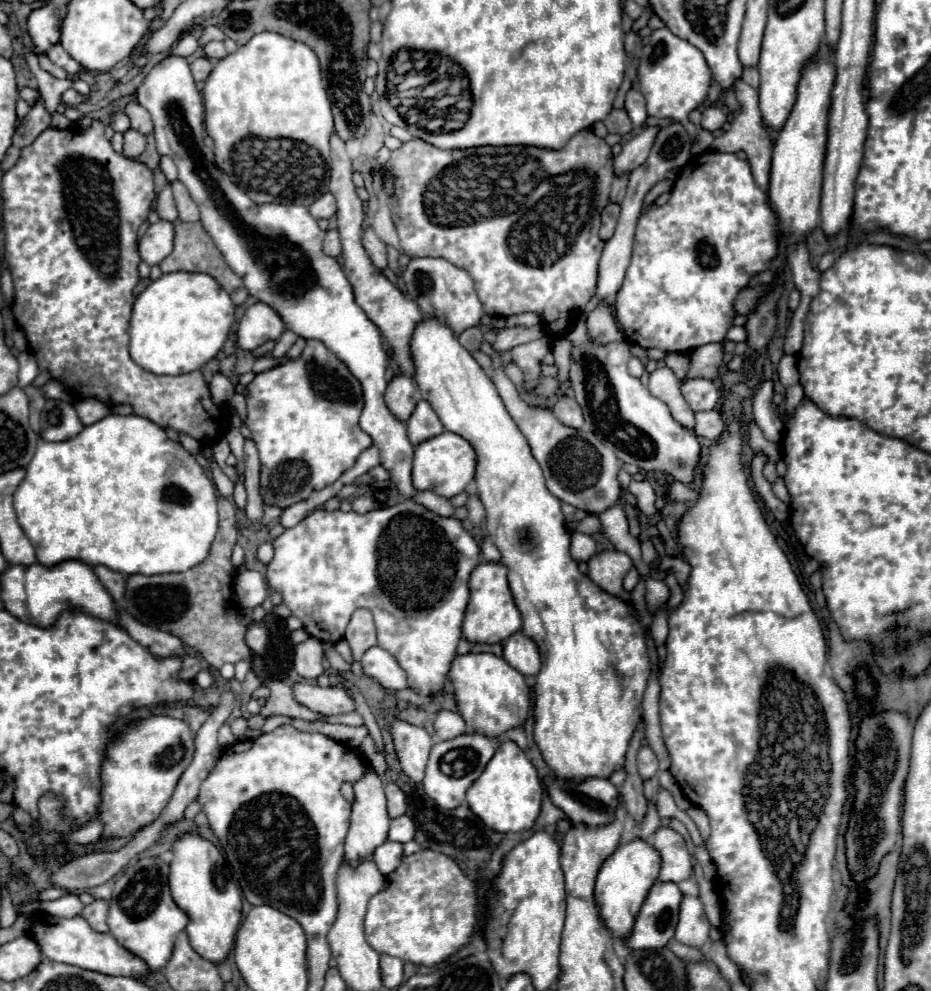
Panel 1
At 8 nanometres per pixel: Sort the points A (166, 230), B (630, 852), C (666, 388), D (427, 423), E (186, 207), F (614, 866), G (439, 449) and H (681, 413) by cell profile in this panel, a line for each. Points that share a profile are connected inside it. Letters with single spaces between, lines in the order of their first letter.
A
B F
C H
D
E
G

